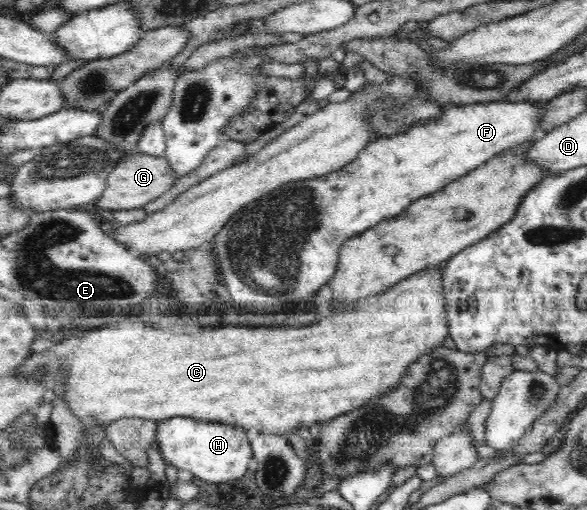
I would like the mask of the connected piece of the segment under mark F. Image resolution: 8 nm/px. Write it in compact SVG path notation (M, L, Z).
M497 101L492 103L480 104L452 104L452 110L448 110L448 114L444 115L444 122L436 121L436 126L416 126L416 130L412 130L412 134L402 133L400 138L388 137L388 142L376 142L371 140L363 150L358 154L355 160L352 160L347 166L341 170L335 170L324 177L308 178L306 181L294 181L288 185L280 186L280 190L276 189L276 194L268 193L268 198L260 200L260 202L252 202L252 206L244 206L239 210L222 230L214 236L214 251L222 263L223 283L225 292L230 292L230 296L234 296L234 302L238 302L244 312L252 310L254 306L258 306L258 312L248 312L248 314L278 314L278 312L292 312L296 310L298 302L310 300L310 296L314 296L316 290L320 290L326 282L330 281L334 276L335 270L339 262L340 247L352 237L363 233L365 230L371 229L379 222L386 221L389 218L398 216L403 210L412 204L412 201L434 194L449 182L464 176L467 172L475 170L478 166L482 166L492 160L504 150L510 150L528 140L535 140L539 135L543 134L540 128L541 110L545 104L518 104L507 101Z

